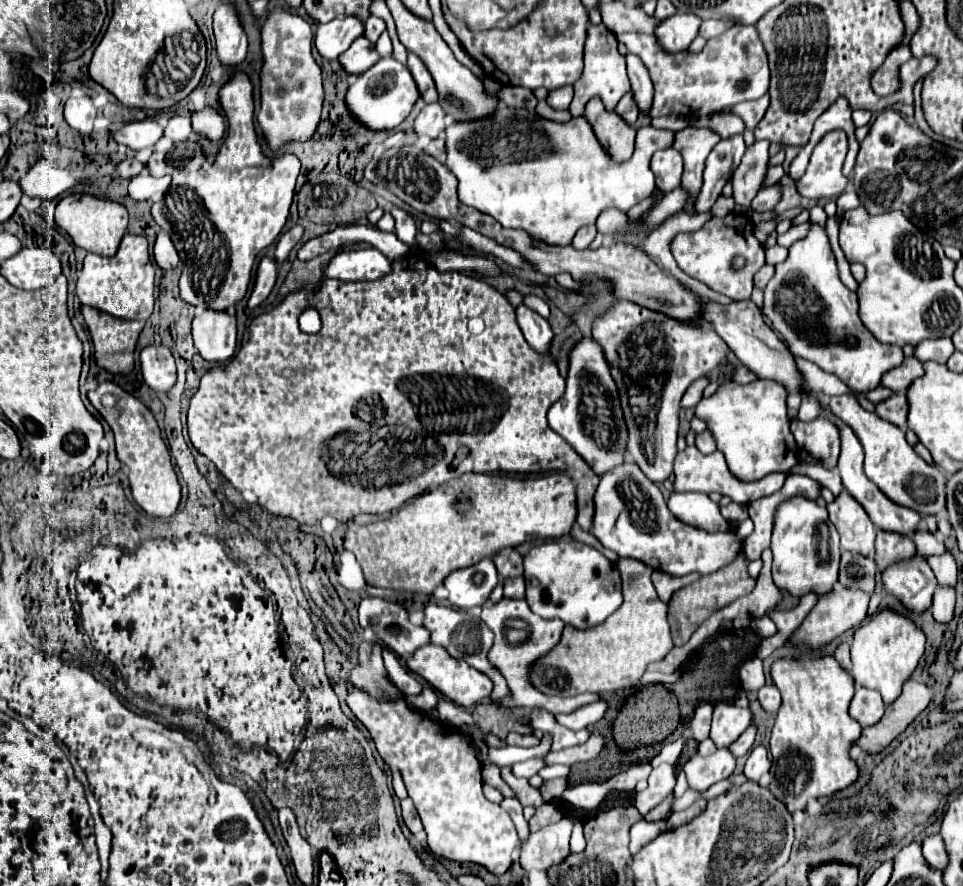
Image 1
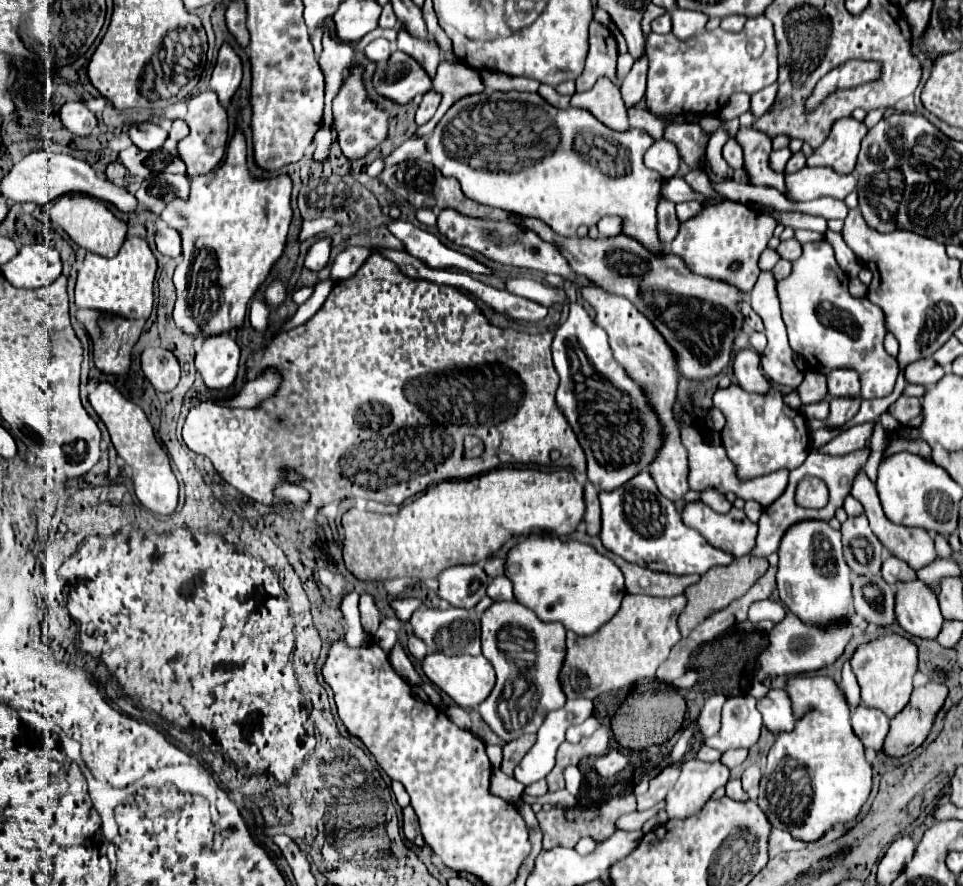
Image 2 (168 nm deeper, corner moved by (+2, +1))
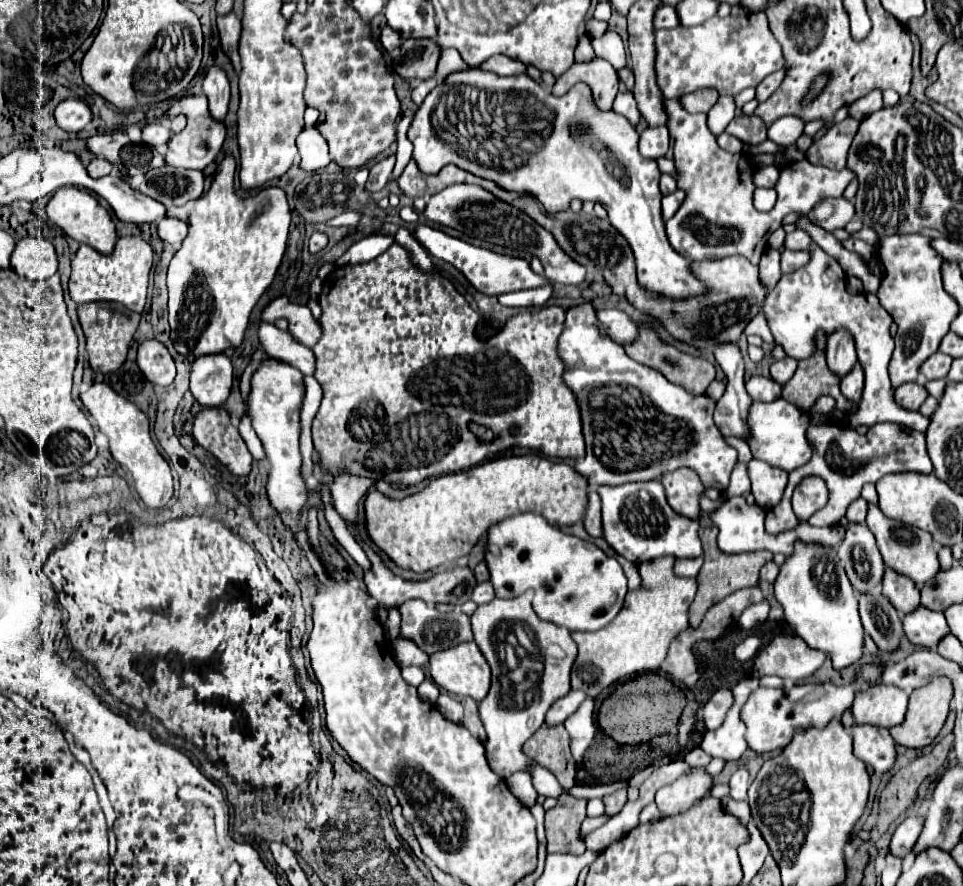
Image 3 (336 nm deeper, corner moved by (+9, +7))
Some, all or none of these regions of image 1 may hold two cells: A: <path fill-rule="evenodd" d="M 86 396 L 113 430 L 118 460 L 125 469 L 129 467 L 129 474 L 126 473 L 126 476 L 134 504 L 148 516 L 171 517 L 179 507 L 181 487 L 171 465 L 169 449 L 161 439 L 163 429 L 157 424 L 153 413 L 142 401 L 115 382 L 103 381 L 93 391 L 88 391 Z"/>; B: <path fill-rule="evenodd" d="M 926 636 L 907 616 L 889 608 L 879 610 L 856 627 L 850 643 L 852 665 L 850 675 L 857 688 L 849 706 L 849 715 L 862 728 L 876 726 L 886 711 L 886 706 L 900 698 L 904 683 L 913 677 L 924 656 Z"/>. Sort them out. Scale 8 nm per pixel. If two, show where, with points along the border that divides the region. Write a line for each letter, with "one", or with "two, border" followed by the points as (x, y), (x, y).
A: one
B: two, border (857, 687), (860, 685), (866, 689), (874, 689), (880, 695), (885, 706)

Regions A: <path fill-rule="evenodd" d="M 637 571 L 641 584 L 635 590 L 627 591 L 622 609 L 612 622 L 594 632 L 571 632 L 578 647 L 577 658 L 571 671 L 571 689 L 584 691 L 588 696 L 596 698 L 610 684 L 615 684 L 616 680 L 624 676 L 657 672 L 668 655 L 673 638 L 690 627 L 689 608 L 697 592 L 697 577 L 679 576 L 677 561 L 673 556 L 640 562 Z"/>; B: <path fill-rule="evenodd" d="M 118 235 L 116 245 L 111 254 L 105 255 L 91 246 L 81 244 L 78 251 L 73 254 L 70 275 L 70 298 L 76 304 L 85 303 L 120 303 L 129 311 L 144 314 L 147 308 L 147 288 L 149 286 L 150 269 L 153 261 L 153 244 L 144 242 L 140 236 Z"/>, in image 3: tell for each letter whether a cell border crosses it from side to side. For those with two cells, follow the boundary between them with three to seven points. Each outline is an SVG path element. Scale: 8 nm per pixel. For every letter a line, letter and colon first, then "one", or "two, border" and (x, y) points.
A: one
B: one

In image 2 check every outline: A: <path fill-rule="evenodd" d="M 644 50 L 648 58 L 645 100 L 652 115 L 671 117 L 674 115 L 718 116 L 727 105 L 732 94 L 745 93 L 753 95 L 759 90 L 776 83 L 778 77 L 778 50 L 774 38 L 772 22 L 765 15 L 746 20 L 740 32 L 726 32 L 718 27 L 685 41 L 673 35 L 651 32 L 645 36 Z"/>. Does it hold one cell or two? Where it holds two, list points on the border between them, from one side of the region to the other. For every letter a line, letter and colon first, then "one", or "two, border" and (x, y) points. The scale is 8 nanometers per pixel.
A: one

